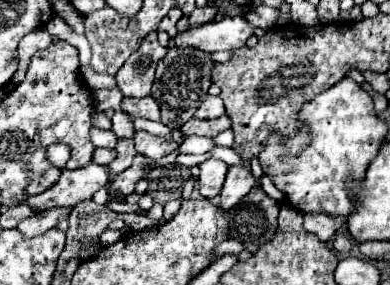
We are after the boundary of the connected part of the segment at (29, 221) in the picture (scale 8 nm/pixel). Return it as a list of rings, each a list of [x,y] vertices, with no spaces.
[[[58,206],[58,208],[50,208],[50,210],[42,210],[42,212],[38,212],[36,216],[26,218],[24,222],[20,222],[18,230],[20,230],[22,234],[26,234],[28,238],[40,236],[40,234],[44,234],[46,230],[54,228],[60,220],[68,218],[70,212],[72,212],[72,208],[60,208],[60,206]]]

